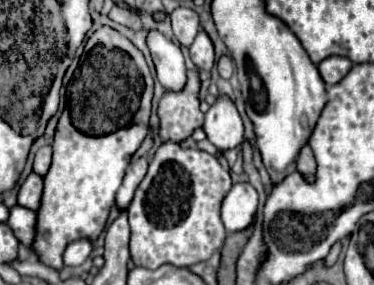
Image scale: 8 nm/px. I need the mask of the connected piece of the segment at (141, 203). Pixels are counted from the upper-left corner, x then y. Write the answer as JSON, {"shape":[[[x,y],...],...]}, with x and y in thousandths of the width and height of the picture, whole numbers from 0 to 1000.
{"shape":[[[436,502],[414,530],[398,600],[345,719],[350,916],[393,944],[420,944],[447,923],[500,944],[521,923],[553,916],[602,846],[586,726],[612,663],[612,600],[580,565],[580,551],[537,523],[489,523],[473,502]]]}

